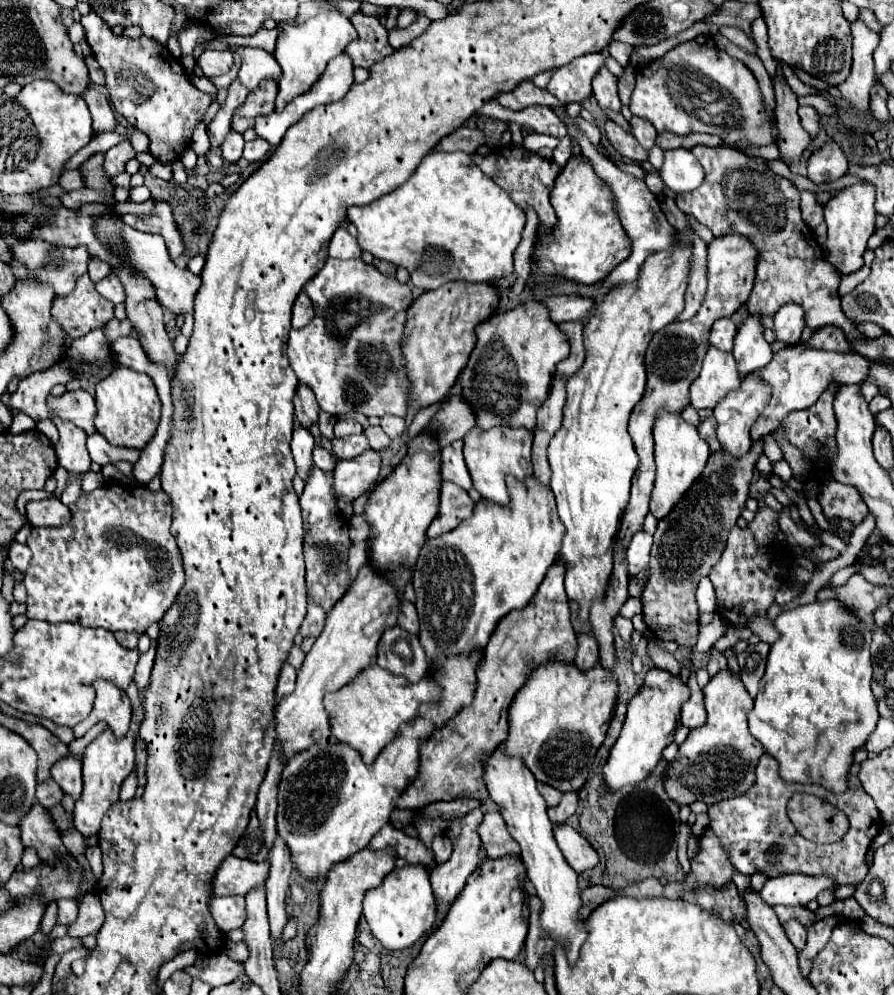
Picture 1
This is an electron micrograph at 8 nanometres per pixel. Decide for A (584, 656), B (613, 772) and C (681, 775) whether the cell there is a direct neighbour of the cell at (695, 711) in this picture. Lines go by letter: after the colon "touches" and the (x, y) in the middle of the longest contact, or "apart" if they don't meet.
A: apart
B: touches (683, 703)
C: touches (705, 710)

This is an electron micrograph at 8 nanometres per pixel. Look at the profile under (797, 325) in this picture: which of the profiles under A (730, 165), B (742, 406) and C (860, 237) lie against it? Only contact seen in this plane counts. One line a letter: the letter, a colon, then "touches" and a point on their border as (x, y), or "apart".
A: touches (795, 304)
B: apart
C: apart

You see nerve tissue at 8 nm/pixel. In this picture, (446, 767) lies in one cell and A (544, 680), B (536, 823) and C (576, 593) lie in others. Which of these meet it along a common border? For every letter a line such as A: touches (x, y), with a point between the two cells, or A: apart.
A: touches (515, 695)
B: touches (483, 769)
C: touches (564, 578)

